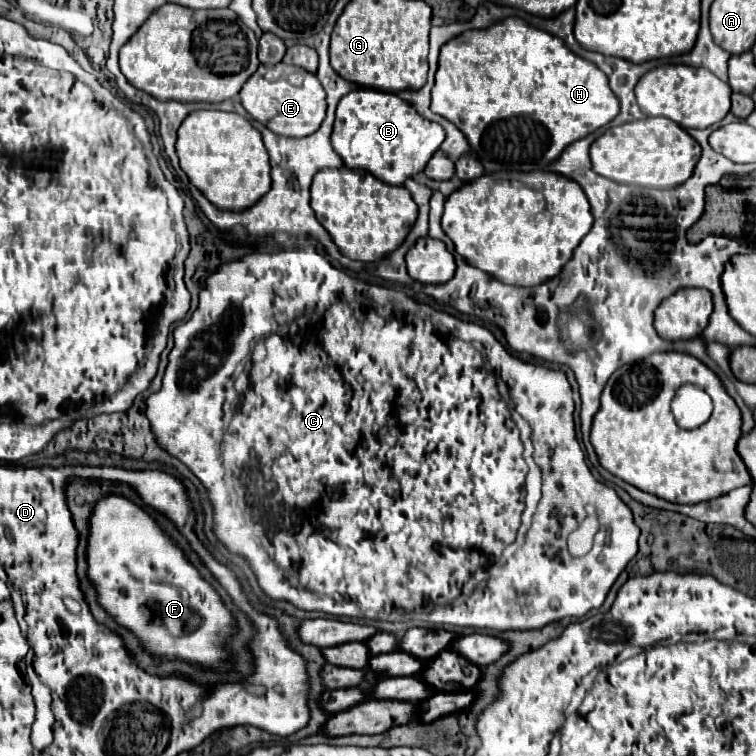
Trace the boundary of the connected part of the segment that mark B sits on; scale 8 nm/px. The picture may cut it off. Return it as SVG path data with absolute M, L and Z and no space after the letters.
M357 88L357 90L351 90L349 94L345 94L345 98L341 98L341 102L337 104L335 126L333 126L333 134L331 134L333 150L343 158L347 168L367 170L373 176L377 176L383 182L393 184L393 186L401 186L407 178L421 172L425 168L427 160L441 146L443 140L445 140L445 130L441 124L421 116L409 102L401 100L397 94L381 92L381 90L373 90L373 88Z

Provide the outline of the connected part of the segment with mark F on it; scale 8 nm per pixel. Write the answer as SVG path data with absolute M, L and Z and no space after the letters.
M109 496L97 502L91 514L91 536L87 548L89 578L99 590L99 604L125 628L131 628L153 654L161 658L183 658L207 666L225 666L221 644L235 630L233 616L223 606L215 588L201 578L187 556L163 534L155 520L139 506L121 496Z

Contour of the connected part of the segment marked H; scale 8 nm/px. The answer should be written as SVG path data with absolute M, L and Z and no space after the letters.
M511 16L511 18L499 20L493 26L483 28L483 30L467 30L467 32L451 38L449 42L445 42L441 46L439 68L437 68L437 74L435 74L435 86L431 90L431 110L435 114L441 114L447 120L451 120L465 134L465 138L469 140L469 146L475 150L479 162L485 166L485 170L489 174L491 172L497 172L497 170L523 170L523 172L529 172L529 170L545 170L547 164L551 164L565 150L565 146L573 144L575 140L585 138L587 134L595 132L603 124L611 122L619 114L619 100L611 92L609 82L607 82L607 76L593 62L589 62L589 60L573 54L561 42L561 38L557 38L557 36L553 36L553 34L549 34L545 30L537 30L537 28L525 24L521 18Z

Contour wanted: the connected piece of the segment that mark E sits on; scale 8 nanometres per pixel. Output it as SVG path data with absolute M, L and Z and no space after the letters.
M285 62L273 66L261 64L257 72L243 84L239 98L243 108L257 122L265 124L271 132L279 136L293 136L293 138L313 134L321 126L327 110L325 90L317 80L317 76L307 70L301 70L299 66L289 66Z

